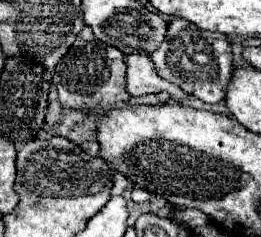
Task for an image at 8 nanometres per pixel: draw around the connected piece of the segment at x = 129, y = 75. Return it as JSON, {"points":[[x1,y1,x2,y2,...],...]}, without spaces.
{"points":[[142,53,124,55,124,63,126,63,126,91,132,97,158,93,158,91,168,91,178,101,184,101,188,97,176,85,156,75,156,69,152,67,148,55,142,55]]}

